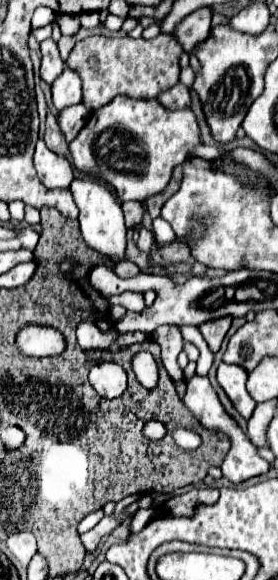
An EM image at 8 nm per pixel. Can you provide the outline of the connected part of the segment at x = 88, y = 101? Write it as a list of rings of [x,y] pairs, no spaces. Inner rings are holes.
[[[164,33],[158,35],[152,41],[144,41],[144,37],[102,37],[102,35],[94,35],[94,37],[86,37],[82,41],[78,41],[74,45],[74,49],[70,51],[68,59],[66,59],[66,67],[70,67],[72,71],[76,71],[82,79],[82,105],[90,111],[106,105],[108,101],[112,101],[116,95],[130,95],[130,97],[140,97],[140,99],[150,99],[150,97],[158,97],[164,89],[170,89],[178,83],[180,77],[180,55],[184,53],[182,43],[172,35],[172,33]]]

